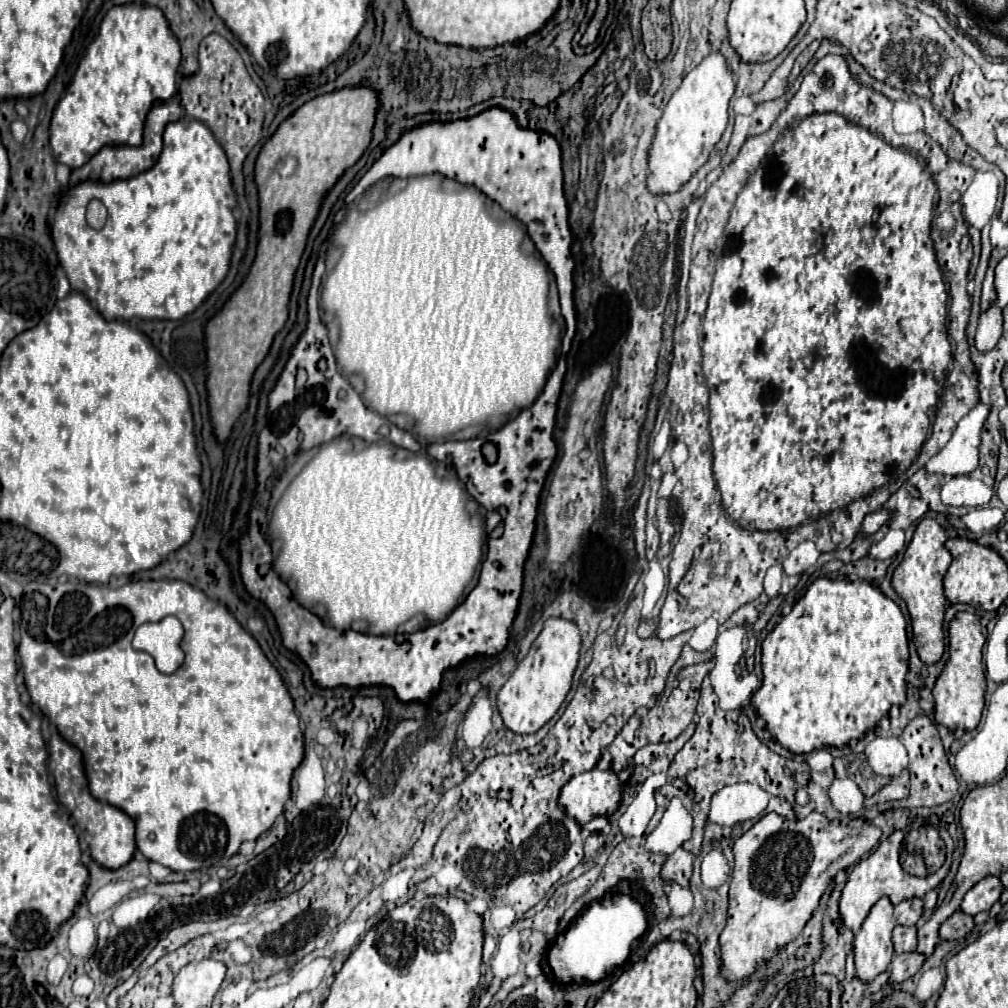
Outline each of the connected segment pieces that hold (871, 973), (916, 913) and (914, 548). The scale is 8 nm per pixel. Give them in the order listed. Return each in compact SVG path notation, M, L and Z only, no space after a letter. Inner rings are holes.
M881 897L871 907L861 931L855 935L855 969L859 979L869 983L889 967L893 955L893 927L893 903Z
M919 897L905 899L903 903L895 905L895 919L899 925L915 925L923 915L923 901Z
M931 517L921 519L905 549L903 561L893 571L891 577L891 585L895 593L907 603L907 611L911 615L911 627L913 627L913 643L917 647L921 661L927 665L937 663L945 651L943 615L945 615L947 599L943 595L943 575L951 565L951 553L947 551L945 541L947 535L935 519Z

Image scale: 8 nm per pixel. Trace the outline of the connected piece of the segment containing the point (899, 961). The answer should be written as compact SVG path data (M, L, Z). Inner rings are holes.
M911 951L911 953L901 953L893 959L891 963L891 983L901 983L905 979L909 979L911 975L915 975L919 971L919 967L923 965L925 955L919 951Z

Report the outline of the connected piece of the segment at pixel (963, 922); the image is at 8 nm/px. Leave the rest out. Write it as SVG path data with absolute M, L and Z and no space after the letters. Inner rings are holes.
M955 911L943 925L941 925L941 939L961 939L973 929L973 917L965 915L963 911Z

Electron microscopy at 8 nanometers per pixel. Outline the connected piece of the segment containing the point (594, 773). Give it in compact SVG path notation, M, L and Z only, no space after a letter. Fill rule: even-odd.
M591 769L571 777L561 793L559 805L567 817L579 825L589 823L597 815L611 815L621 801L621 783L613 771Z

